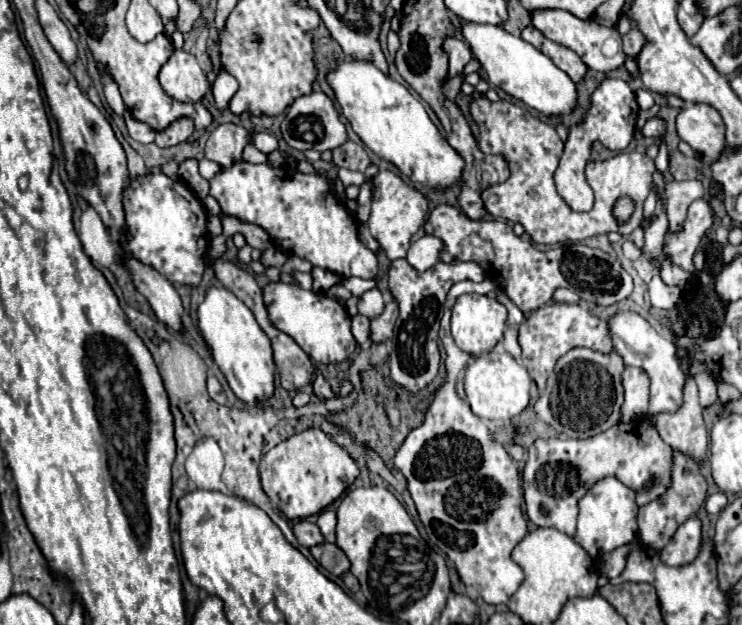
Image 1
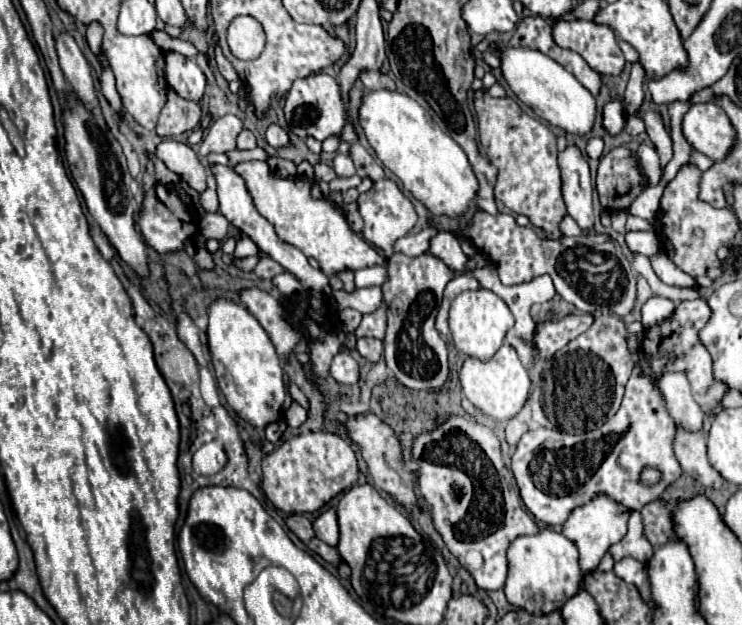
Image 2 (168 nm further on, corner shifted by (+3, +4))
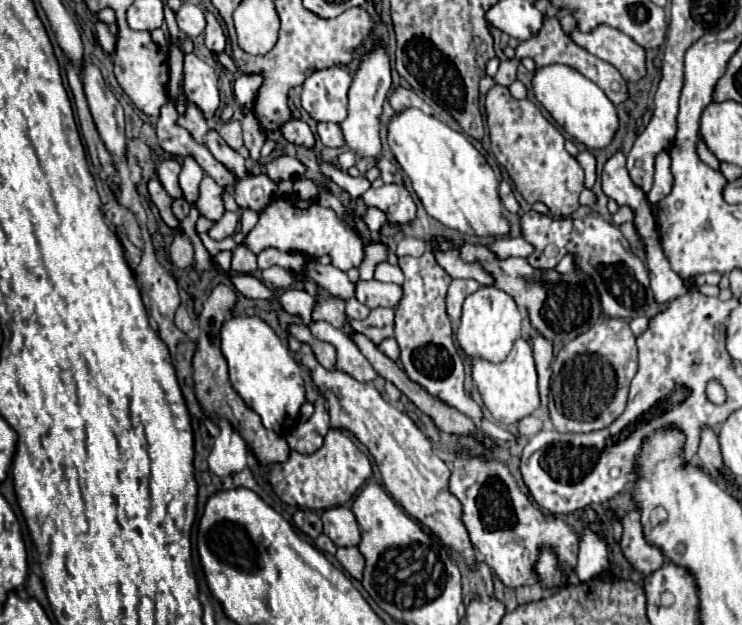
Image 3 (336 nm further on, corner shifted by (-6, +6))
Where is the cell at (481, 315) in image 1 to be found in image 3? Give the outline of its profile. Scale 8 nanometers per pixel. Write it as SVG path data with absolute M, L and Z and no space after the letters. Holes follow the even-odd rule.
M490 285L490 287L480 287L476 293L466 297L462 305L462 319L456 333L456 341L468 357L500 363L506 359L514 341L520 337L520 329L522 329L522 317L514 299L502 289Z

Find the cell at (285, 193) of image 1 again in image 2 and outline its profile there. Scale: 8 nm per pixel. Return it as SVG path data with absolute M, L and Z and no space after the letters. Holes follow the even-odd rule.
M249 161L239 163L235 167L237 175L241 175L253 195L253 203L257 211L275 227L275 233L281 241L297 247L307 257L315 257L319 261L321 271L327 277L333 277L341 271L357 271L371 265L381 265L383 257L371 247L359 233L351 231L345 221L343 211L339 211L327 199L311 197L311 181L307 177L289 177L279 179L271 173L265 161Z

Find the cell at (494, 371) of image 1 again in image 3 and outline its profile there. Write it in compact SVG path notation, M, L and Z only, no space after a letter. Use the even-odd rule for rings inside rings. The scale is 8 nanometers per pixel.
M518 339L510 351L510 355L502 363L490 363L484 359L474 359L472 379L478 387L478 393L492 413L492 417L502 425L512 425L526 415L532 415L540 407L538 395L538 377L532 357L532 347L526 339Z

